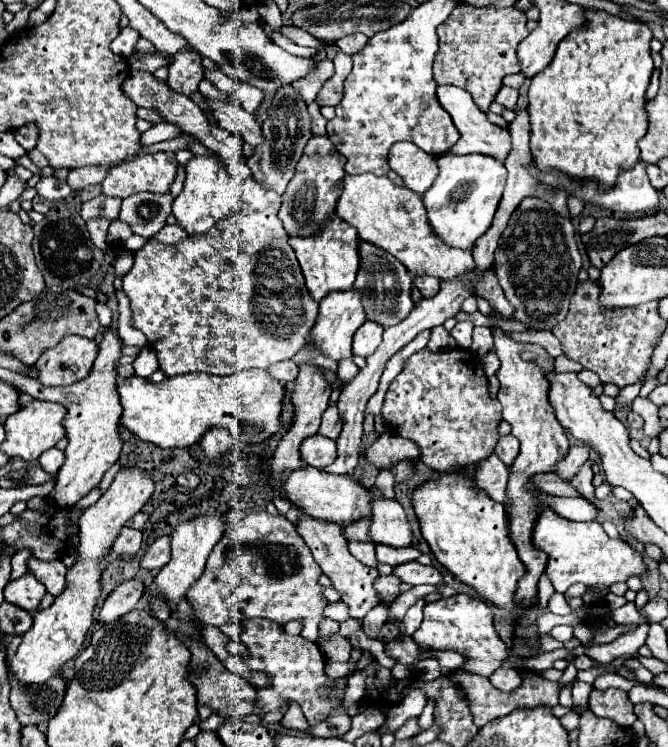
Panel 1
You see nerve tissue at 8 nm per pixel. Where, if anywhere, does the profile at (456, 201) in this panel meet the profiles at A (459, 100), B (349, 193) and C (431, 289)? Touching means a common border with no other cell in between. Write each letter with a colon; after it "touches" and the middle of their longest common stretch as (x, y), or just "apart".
A: touches (479, 153)
B: touches (436, 234)
C: apart

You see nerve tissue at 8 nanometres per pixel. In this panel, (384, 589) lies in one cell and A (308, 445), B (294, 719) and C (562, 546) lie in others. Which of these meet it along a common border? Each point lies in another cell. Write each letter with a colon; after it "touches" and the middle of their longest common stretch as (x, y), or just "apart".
A: apart
B: apart
C: apart

